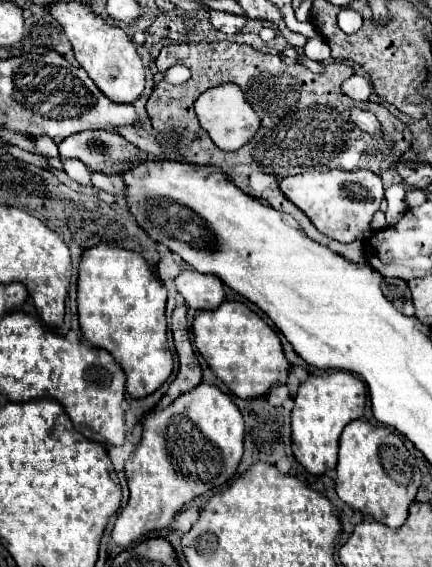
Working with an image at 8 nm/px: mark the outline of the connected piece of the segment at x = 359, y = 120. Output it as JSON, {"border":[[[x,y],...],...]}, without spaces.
{"border":[[[353,109],[351,111],[351,119],[357,127],[361,127],[365,133],[369,135],[379,135],[381,133],[381,125],[377,121],[377,117],[369,111],[363,111],[363,109]]]}

